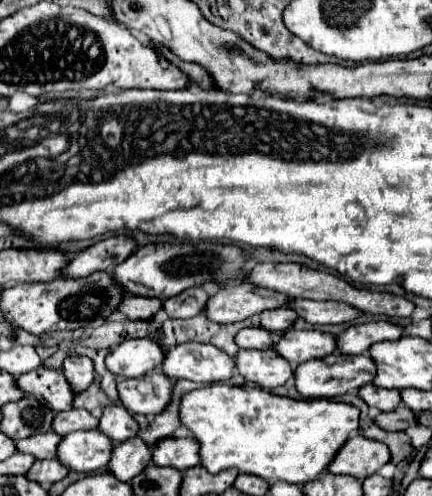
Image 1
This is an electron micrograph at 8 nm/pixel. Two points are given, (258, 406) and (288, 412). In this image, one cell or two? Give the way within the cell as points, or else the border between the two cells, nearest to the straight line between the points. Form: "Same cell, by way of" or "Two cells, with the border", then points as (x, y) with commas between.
Same cell, by way of (260, 402)

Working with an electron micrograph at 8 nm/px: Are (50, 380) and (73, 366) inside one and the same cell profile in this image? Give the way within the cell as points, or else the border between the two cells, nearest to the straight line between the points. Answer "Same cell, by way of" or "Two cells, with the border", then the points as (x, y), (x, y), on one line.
Two cells, with the border (61, 370), (62, 373), (64, 373), (64, 377), (67, 378), (69, 384), (71, 384), (72, 389), (76, 393)

